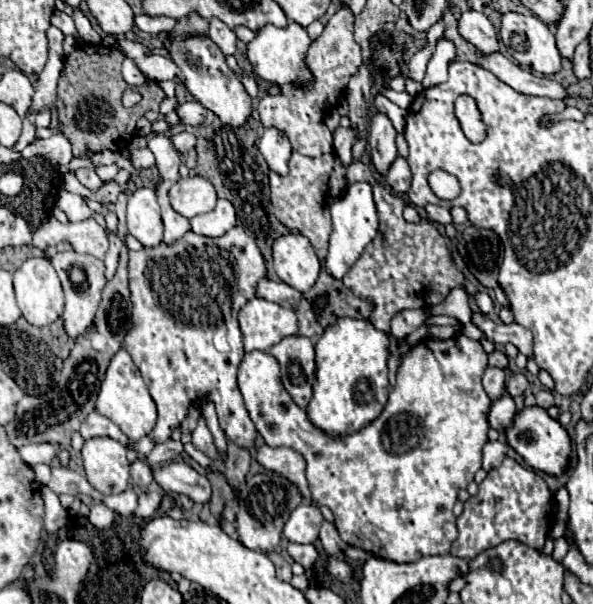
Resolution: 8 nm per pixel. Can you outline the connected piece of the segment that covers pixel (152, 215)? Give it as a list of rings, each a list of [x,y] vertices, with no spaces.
[[[136,189],[128,199],[128,231],[144,247],[156,247],[162,243],[162,219],[160,205],[154,189]]]

